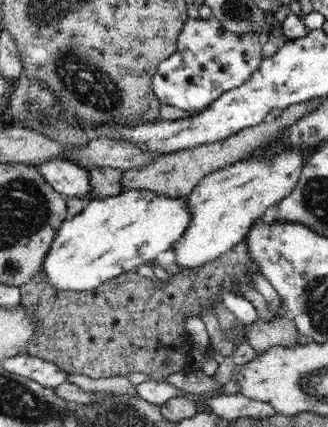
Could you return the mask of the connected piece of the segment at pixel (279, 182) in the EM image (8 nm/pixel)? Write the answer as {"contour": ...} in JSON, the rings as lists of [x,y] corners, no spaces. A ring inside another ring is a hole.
{"contour":[[[294,148],[278,152],[268,160],[235,162],[204,177],[186,195],[192,209],[192,222],[179,244],[170,249],[174,253],[174,262],[184,264],[184,267],[210,264],[245,241],[250,227],[260,220],[264,212],[287,197],[299,184],[305,165],[302,158],[306,158],[306,154]]]}

